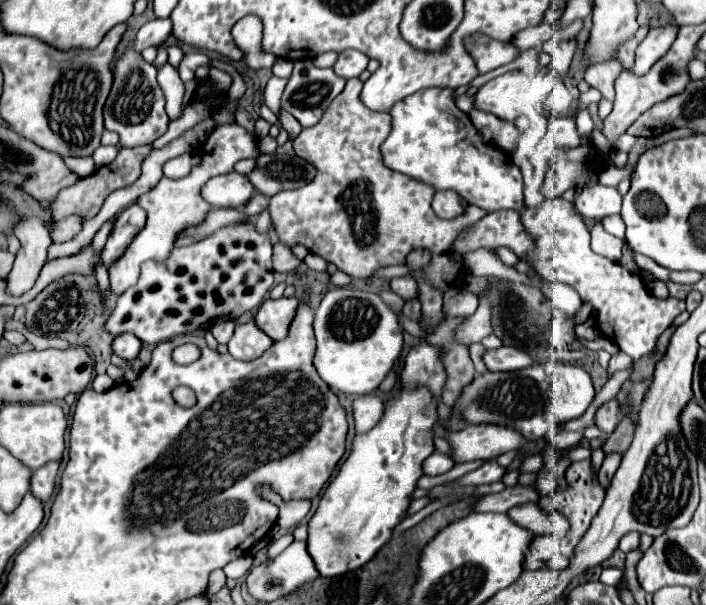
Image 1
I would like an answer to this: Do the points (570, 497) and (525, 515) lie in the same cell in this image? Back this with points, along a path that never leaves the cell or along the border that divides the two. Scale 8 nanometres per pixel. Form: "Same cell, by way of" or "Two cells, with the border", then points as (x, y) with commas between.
Two cells, with the border (538, 503), (541, 508), (553, 514), (567, 517), (570, 530), (567, 536), (563, 538)

